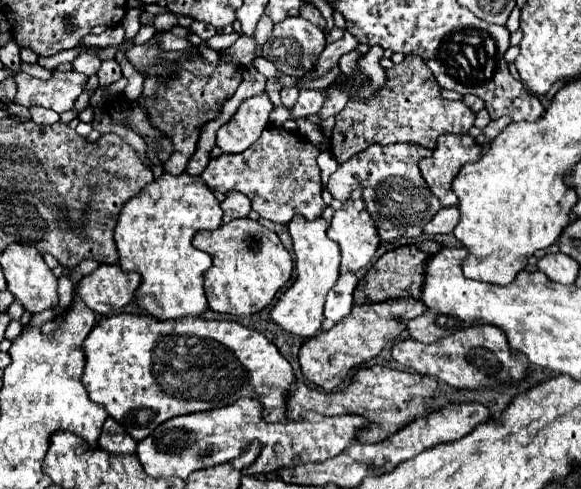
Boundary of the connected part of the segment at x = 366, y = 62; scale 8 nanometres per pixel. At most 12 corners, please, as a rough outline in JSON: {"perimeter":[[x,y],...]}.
{"perimeter":[[374,45],[358,59],[354,75],[340,73],[334,89],[366,101],[388,81]]}

